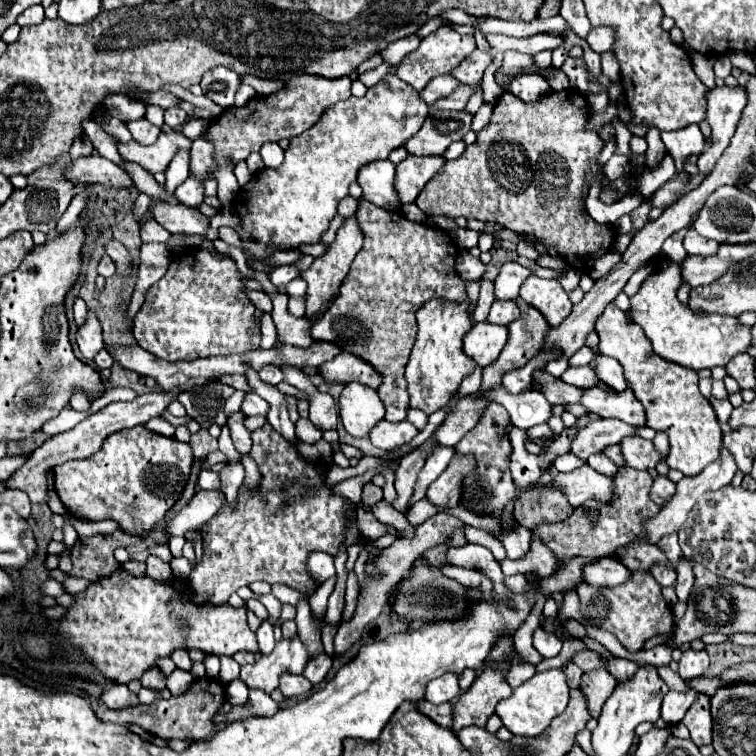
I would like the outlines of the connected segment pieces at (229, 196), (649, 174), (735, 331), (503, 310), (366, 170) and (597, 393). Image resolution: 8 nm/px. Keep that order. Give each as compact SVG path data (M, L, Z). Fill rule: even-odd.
M295 76L289 80L283 90L267 98L253 98L243 108L227 108L219 118L211 122L211 140L215 140L215 156L219 156L219 172L215 172L215 180L219 182L217 198L223 206L231 206L237 192L239 182L233 174L233 164L245 160L251 152L261 150L265 142L279 142L281 138L295 138L307 128L311 128L319 116L319 112L331 104L351 98L351 78L321 78L321 76Z
M666 153L664 160L660 165L652 171L644 170L641 177L638 179L638 191L643 197L648 197L657 189L663 186L669 176L676 172L674 161L671 156Z
M673 262L669 264L667 270L659 274L651 274L639 288L635 296L631 296L631 320L639 324L645 332L645 336L651 340L653 350L657 356L663 360L681 364L691 370L701 370L701 368L715 368L715 366L725 366L735 354L745 352L751 346L751 332L747 326L741 326L733 316L721 316L721 314L695 314L691 308L683 306L677 300L677 290L681 284L681 264Z
M495 300L491 306L487 322L507 326L515 318L519 318L519 306L515 300Z
M375 160L365 164L359 170L357 178L363 188L363 200L373 202L379 208L401 210L403 204L399 200L399 192L395 188L395 164L389 160Z
M597 386L585 388L581 394L581 404L589 412L597 412L603 418L619 418L627 424L643 426L645 424L645 412L639 400L631 390L609 394Z

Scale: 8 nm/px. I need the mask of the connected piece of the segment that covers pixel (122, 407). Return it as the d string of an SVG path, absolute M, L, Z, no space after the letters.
M173 388L169 392L149 392L149 394L141 394L139 398L131 400L131 402L113 402L109 406L105 406L103 410L99 410L97 414L91 414L87 416L83 422L79 422L75 428L67 430L67 432L61 432L61 434L55 434L51 436L43 446L39 446L35 452L31 452L27 464L23 468L19 468L19 472L15 472L15 476L11 476L7 480L7 488L15 488L15 490L23 490L29 494L31 502L33 504L47 504L49 502L49 494L47 494L47 472L49 468L55 468L57 464L63 464L67 460L75 460L75 458L87 458L87 456L93 456L103 440L113 434L113 432L119 432L119 430L125 430L125 428L135 428L139 424L147 424L149 418L155 418L155 416L161 416L167 406L171 402L175 402L179 398L179 394L183 394L185 390L183 388Z

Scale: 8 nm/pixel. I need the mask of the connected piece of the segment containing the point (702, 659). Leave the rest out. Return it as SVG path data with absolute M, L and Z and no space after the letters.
M685 650L681 660L679 660L679 676L683 680L693 680L699 676L705 676L709 668L709 656L705 650L697 652L697 650Z

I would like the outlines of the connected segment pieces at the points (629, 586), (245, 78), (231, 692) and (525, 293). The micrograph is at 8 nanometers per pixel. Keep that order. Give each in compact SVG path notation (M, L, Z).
M635 572L635 576L631 576L623 588L595 588L583 584L583 588L577 588L577 594L581 600L583 618L591 626L611 632L629 652L641 650L645 640L665 634L673 628L671 606L663 600L661 586L649 572Z
M240 75L241 83L249 84L249 86L253 86L259 94L273 94L273 92L277 92L281 86L283 86L283 82L271 82L271 80L261 80L261 78L253 76L253 75Z
M235 678L233 682L227 684L227 700L231 704L243 704L249 696L249 688L241 678Z
M529 276L523 282L519 296L527 304L535 306L553 328L563 322L573 306L557 280L543 280L537 276Z

